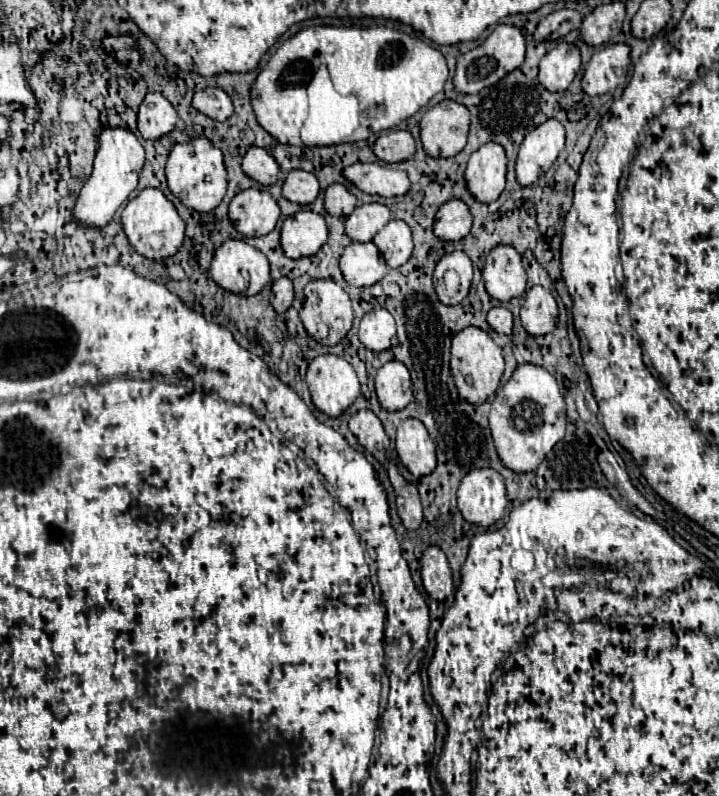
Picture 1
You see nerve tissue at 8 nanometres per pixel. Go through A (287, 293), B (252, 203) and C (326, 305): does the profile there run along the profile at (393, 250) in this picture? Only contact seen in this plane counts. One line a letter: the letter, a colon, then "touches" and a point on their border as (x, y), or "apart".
A: apart
B: apart
C: apart

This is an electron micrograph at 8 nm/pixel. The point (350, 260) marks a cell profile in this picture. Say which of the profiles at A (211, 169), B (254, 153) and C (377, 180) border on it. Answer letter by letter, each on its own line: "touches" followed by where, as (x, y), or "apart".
A: apart
B: apart
C: apart

